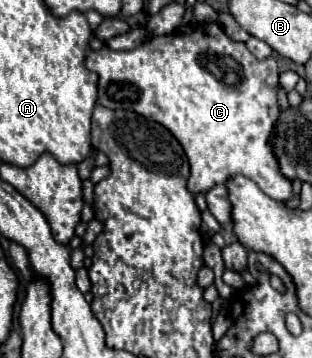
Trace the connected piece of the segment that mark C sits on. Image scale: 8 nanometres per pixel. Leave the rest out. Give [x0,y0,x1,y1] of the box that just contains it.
[86,22,294,202]

